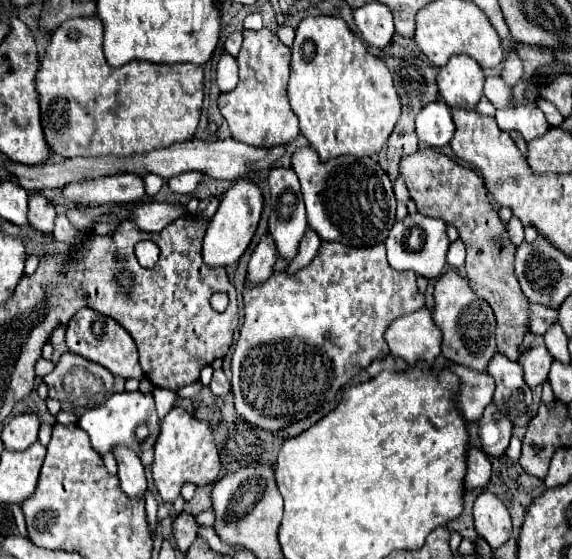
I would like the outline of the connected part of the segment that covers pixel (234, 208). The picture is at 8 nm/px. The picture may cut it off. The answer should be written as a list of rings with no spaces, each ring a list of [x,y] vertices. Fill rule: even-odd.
[[[238,180],[220,200],[216,214],[212,216],[204,240],[202,240],[202,258],[210,268],[226,268],[238,262],[238,258],[248,248],[258,220],[262,214],[262,192],[248,180]]]

